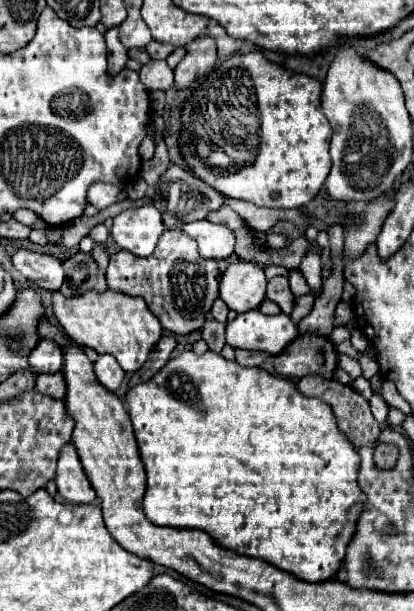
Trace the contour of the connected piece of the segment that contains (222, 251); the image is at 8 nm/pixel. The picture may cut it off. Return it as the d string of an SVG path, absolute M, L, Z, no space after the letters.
M209 220L193 222L193 224L181 224L181 228L197 242L199 254L203 258L227 258L233 254L235 236L225 228L223 224L213 224Z

